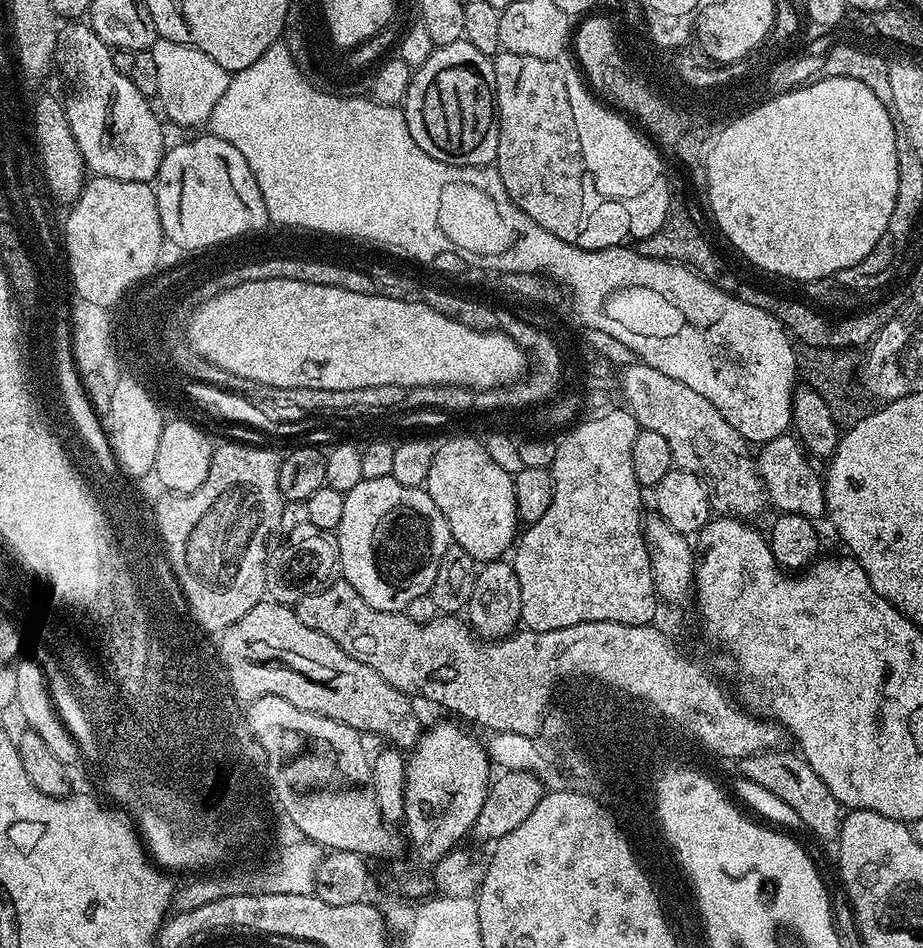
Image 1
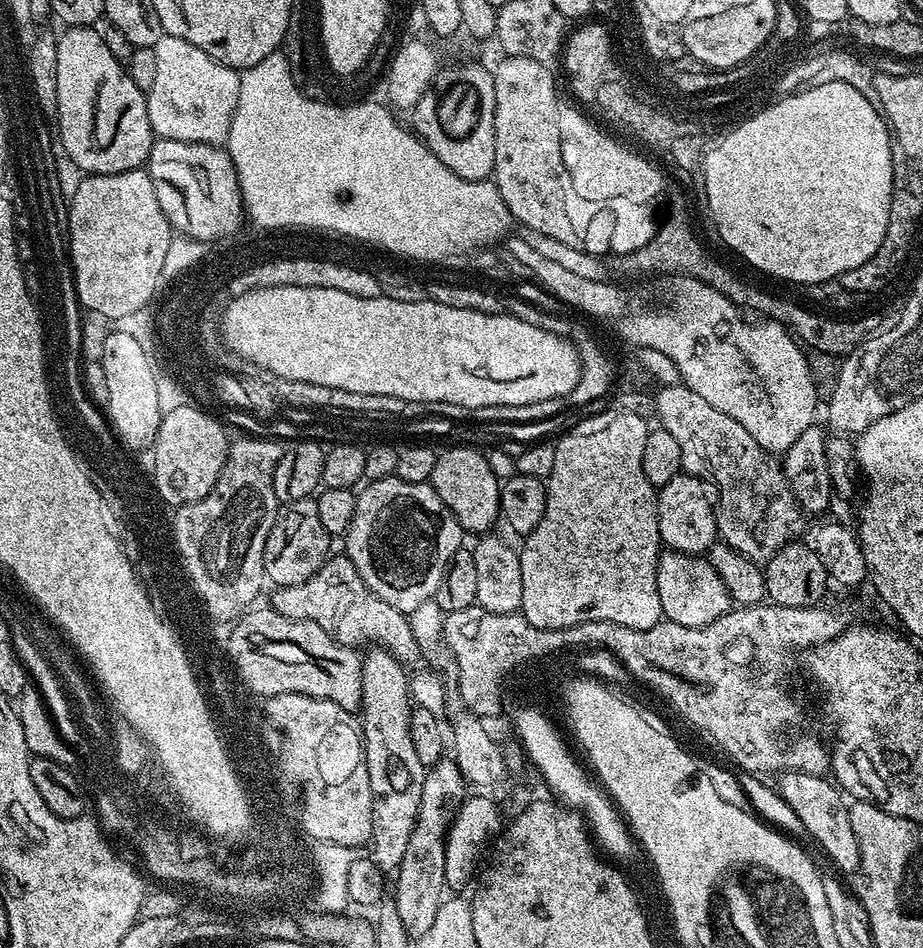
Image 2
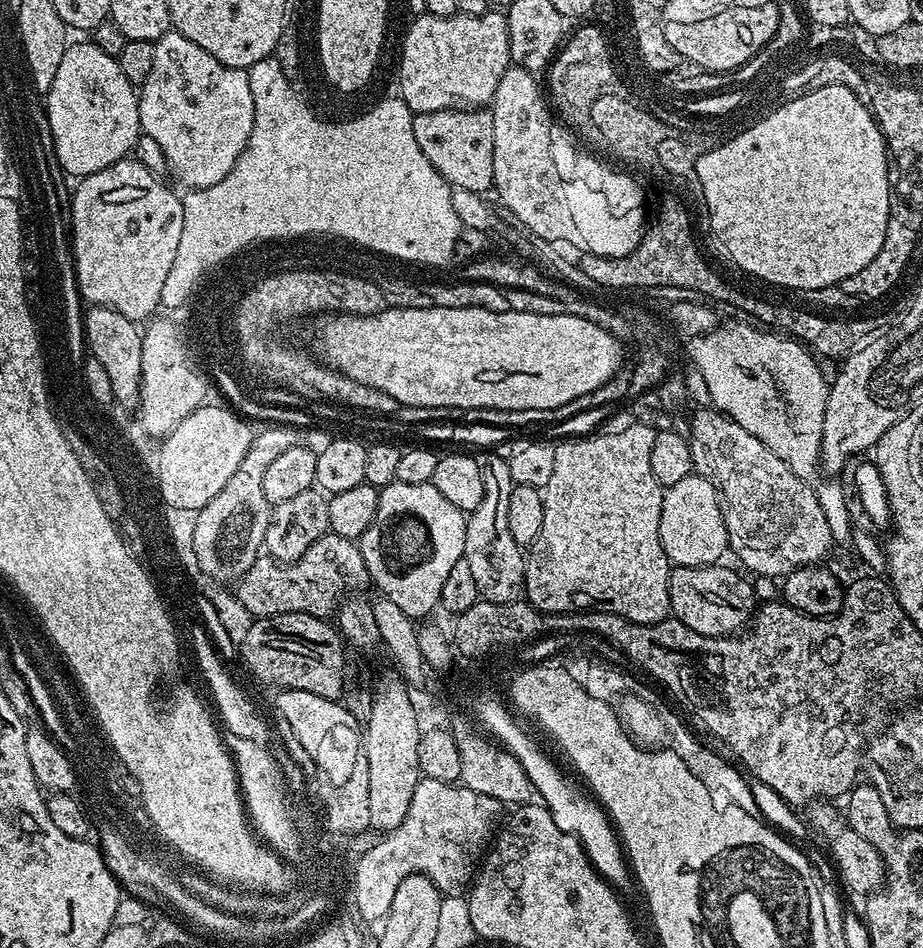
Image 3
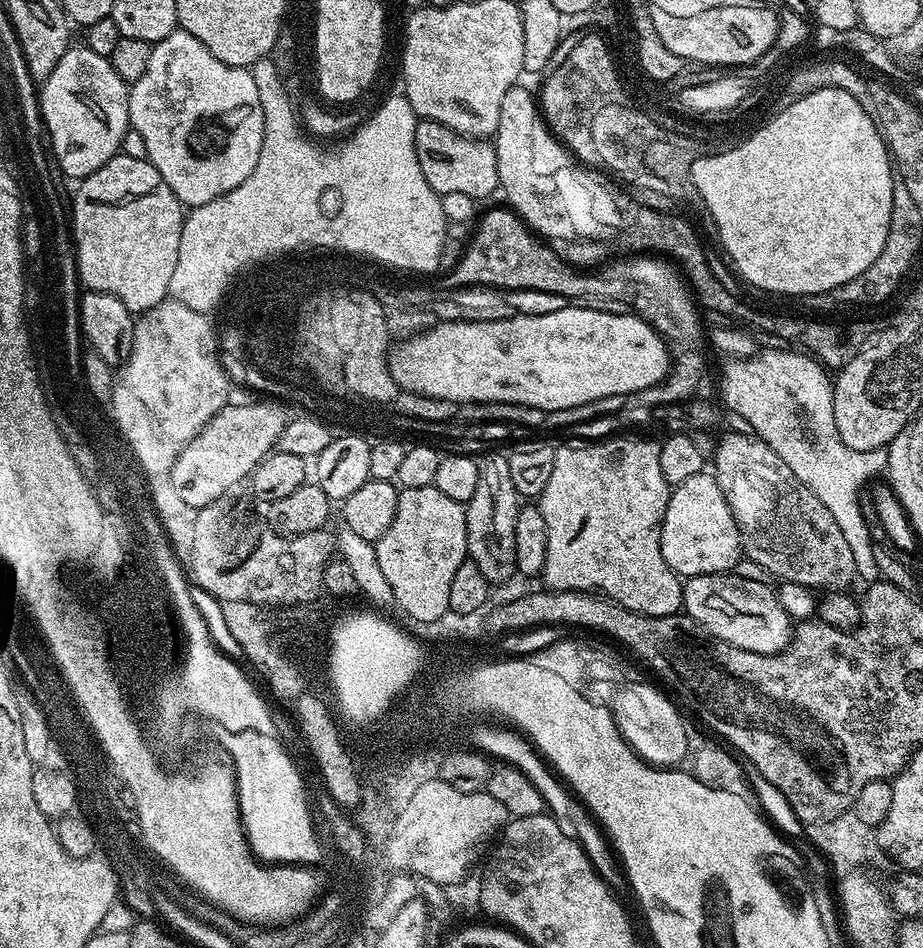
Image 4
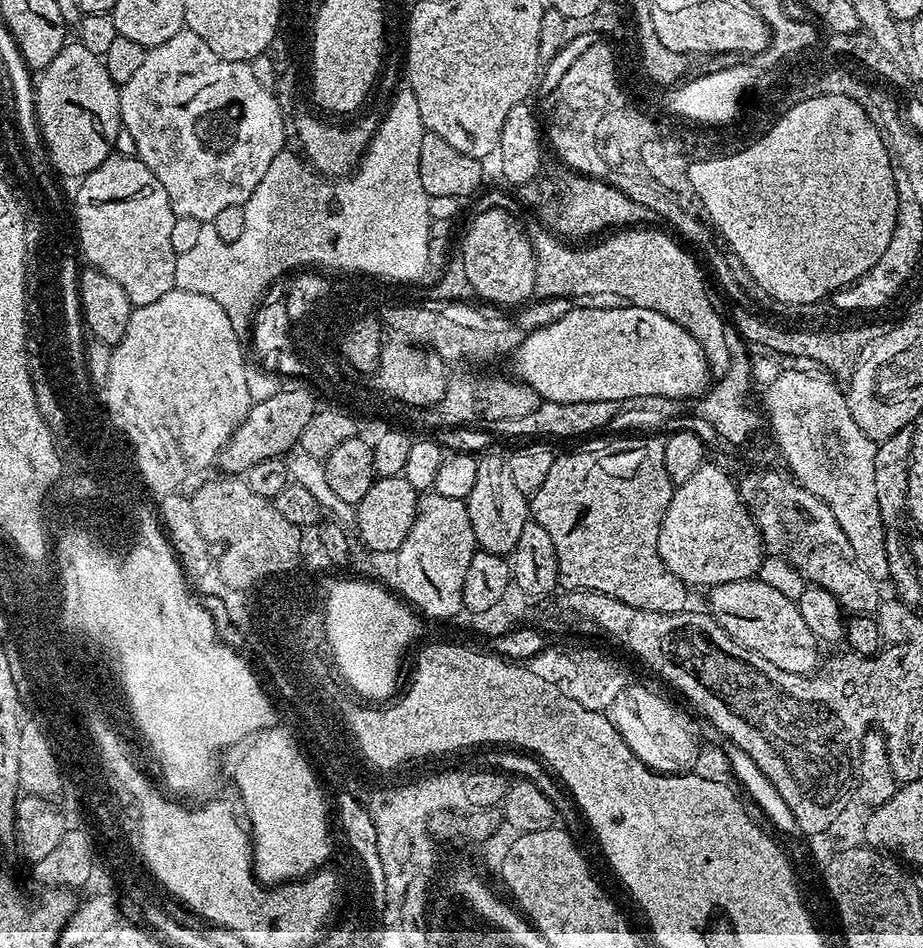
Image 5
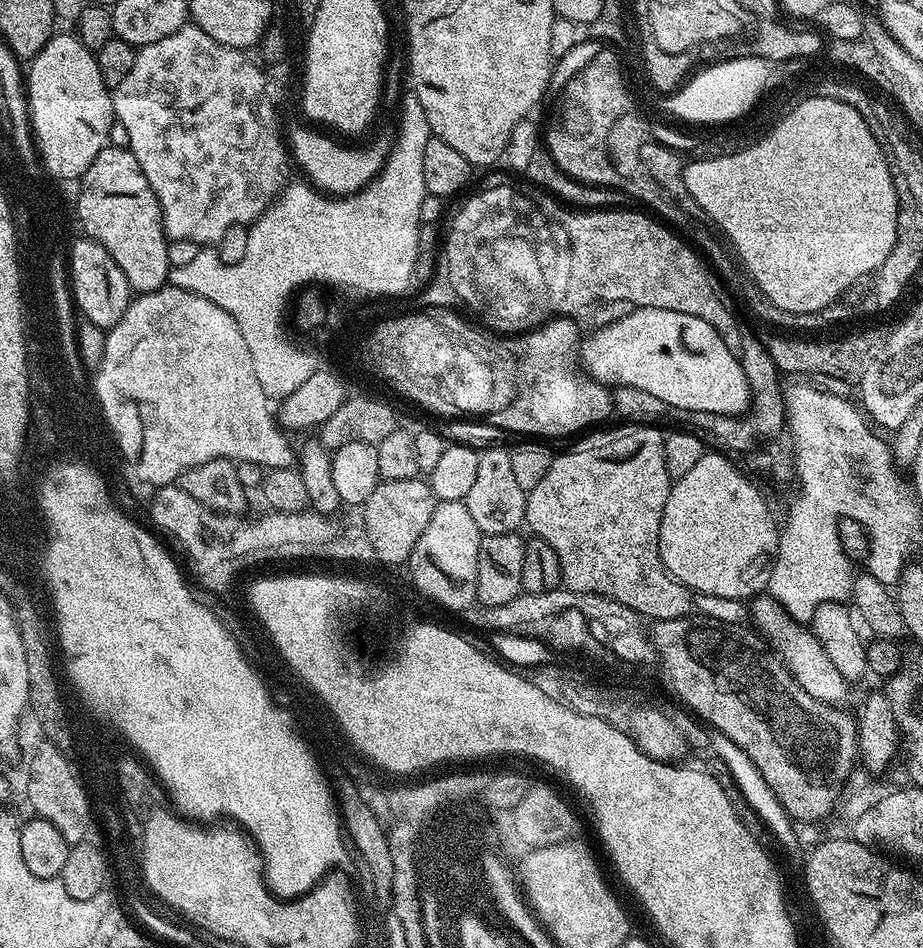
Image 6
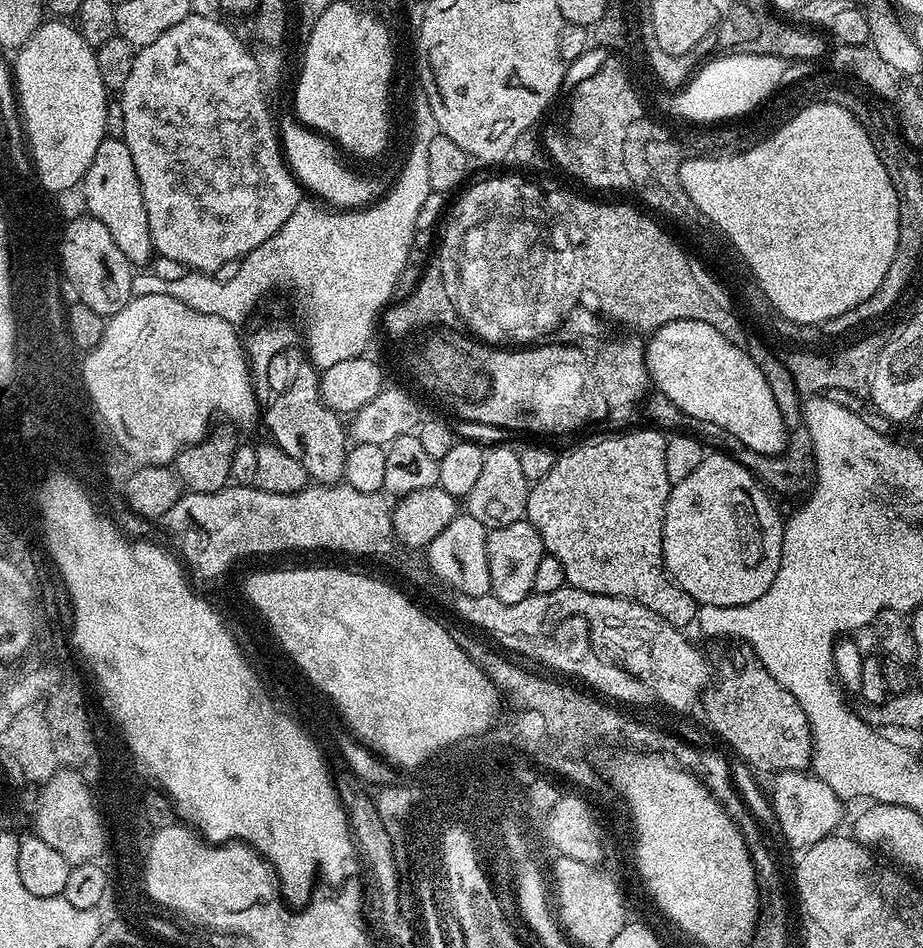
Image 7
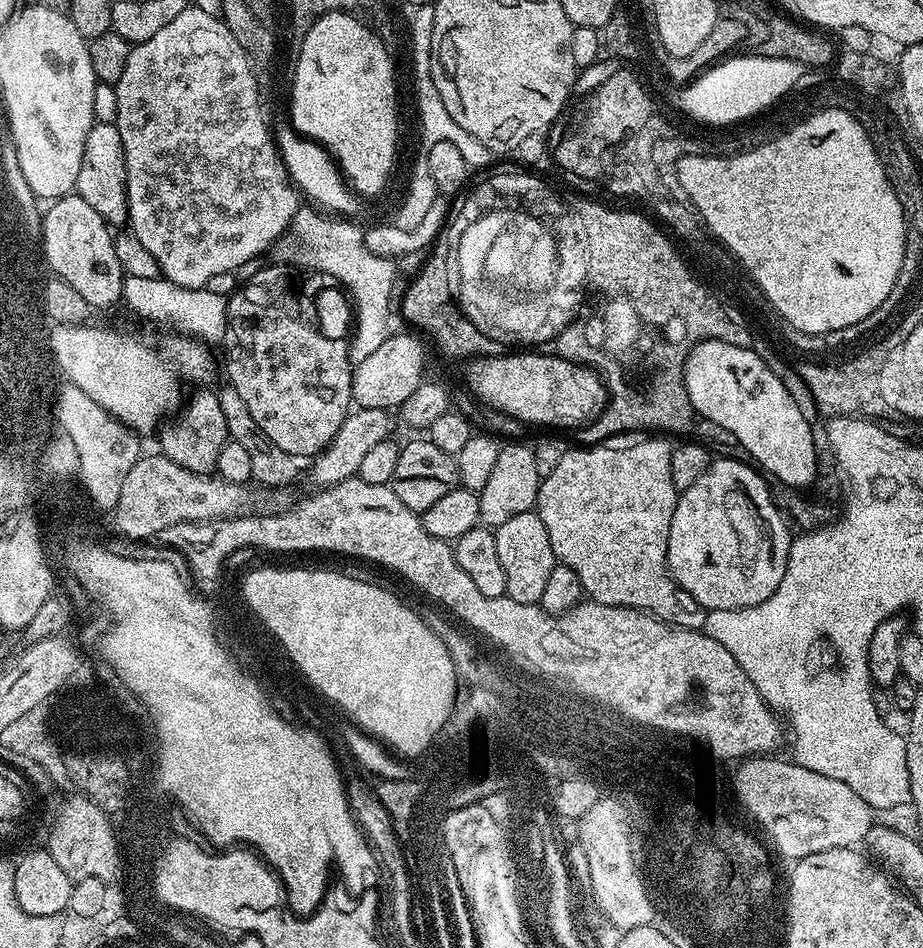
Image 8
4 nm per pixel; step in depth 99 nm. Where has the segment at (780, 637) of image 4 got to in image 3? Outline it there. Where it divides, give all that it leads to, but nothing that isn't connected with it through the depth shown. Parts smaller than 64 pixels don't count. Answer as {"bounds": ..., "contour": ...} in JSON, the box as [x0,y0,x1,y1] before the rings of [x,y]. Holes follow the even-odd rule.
{"bounds":[671,564,758,636],"contour":[[[707,564],[701,568],[672,568],[671,615],[698,634],[731,636],[739,633],[751,621],[758,607],[758,599],[752,593],[751,582],[743,580],[734,569],[724,567],[720,564]]]}

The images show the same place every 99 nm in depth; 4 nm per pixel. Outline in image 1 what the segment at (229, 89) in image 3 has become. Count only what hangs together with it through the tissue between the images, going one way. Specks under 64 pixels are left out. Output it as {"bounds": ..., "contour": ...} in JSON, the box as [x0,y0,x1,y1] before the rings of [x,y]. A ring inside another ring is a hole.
{"bounds":[151,39,230,128],"contour":[[[157,39],[151,51],[158,66],[157,97],[162,112],[164,107],[163,115],[168,115],[174,123],[184,128],[192,128],[195,124],[207,125],[214,106],[218,106],[218,98],[226,94],[230,73],[218,66],[210,54],[202,54],[202,50],[189,44]]]}

